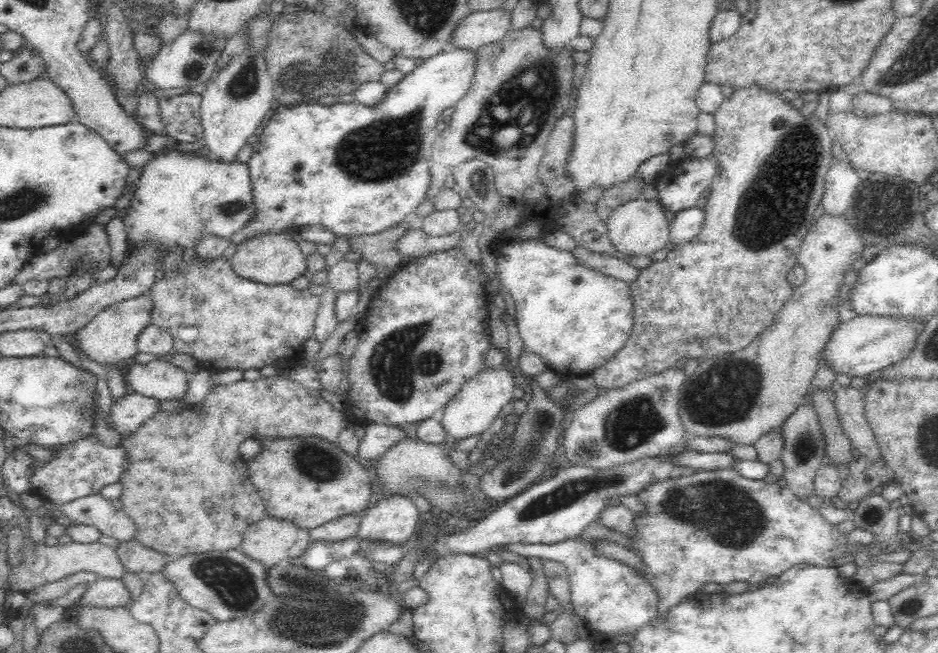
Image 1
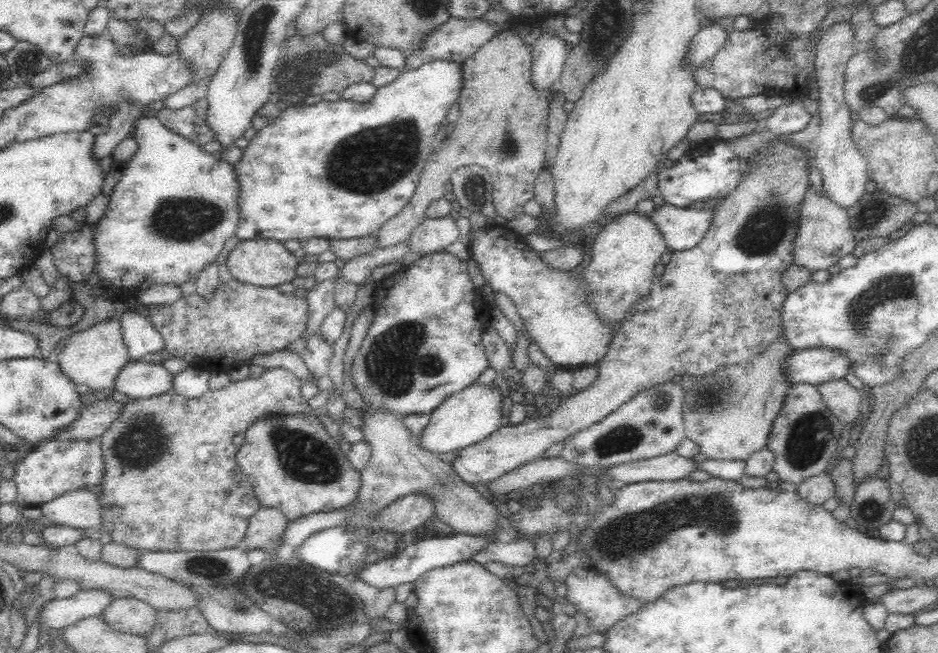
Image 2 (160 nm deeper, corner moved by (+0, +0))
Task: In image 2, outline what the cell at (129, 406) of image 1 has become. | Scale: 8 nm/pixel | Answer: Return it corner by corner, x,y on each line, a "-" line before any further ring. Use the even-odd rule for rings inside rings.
107,398
84,406
80,416
56,440
80,441
100,437
110,422
122,414
122,407
124,403

